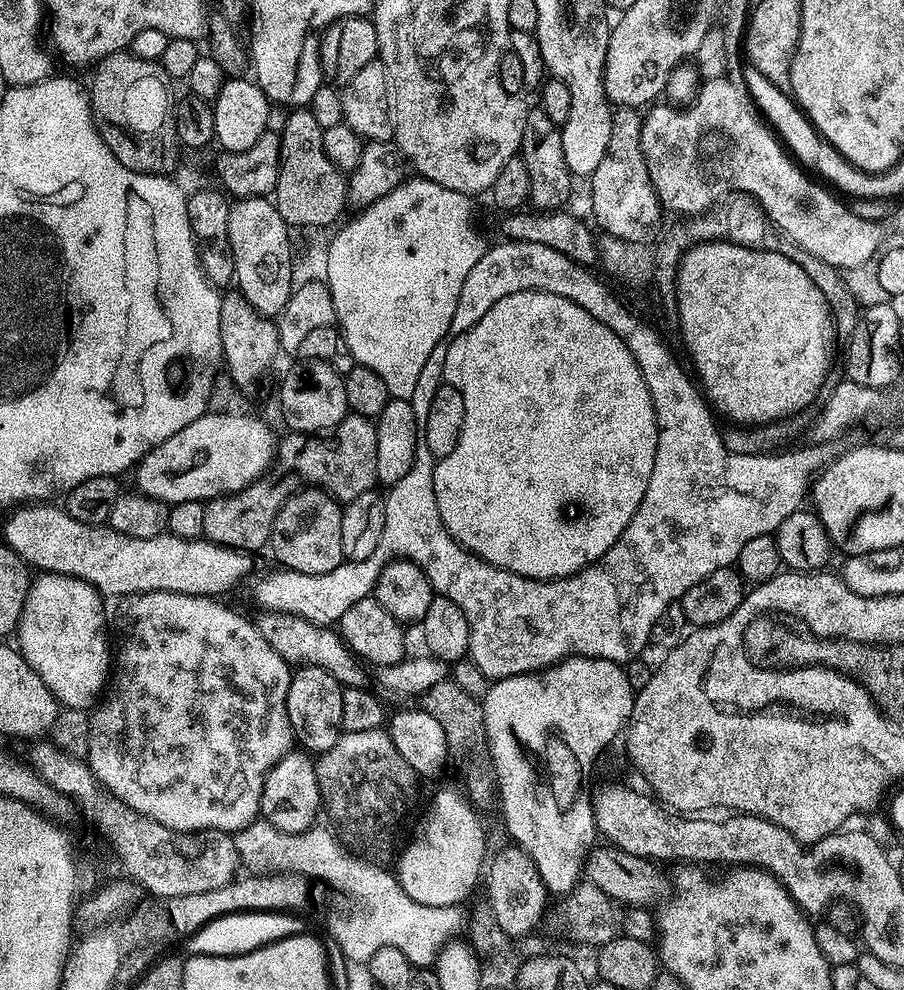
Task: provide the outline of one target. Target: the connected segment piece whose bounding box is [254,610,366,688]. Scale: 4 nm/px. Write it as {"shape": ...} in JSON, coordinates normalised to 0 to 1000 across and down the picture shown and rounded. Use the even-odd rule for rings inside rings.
{"shape":[[[284,617],[281,629],[284,636],[299,648],[299,653],[321,673],[340,673],[361,677],[381,695],[402,695],[403,675],[397,663],[386,655],[385,649],[376,643],[375,637],[366,633],[348,630],[333,622],[320,618]]]}

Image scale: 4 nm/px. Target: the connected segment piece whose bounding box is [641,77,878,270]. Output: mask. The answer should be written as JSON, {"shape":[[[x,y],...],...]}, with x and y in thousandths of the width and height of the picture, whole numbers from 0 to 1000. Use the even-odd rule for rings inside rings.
{"shape":[[[799,78],[780,82],[773,88],[769,100],[757,110],[751,111],[741,105],[733,106],[725,106],[718,117],[716,115],[711,120],[709,147],[720,184],[736,211],[741,210],[752,214],[748,216],[761,218],[773,216],[800,198],[810,194],[824,194],[826,198],[835,198],[836,203],[844,208],[845,215],[871,238],[878,240],[883,248],[896,253],[896,257],[909,261],[909,265],[918,265],[918,269],[933,273],[959,267],[966,262],[971,249],[961,233],[962,226],[947,219],[935,203],[924,202],[919,198],[921,195],[910,185],[904,184],[893,173],[882,169],[877,159],[865,148],[857,132],[843,120],[827,94],[811,80]]]}

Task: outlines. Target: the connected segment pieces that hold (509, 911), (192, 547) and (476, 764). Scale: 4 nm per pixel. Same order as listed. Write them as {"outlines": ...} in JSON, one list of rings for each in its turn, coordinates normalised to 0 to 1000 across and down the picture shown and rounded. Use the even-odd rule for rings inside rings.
{"outlines":[[[[562,853],[545,864],[544,873],[538,882],[535,893],[540,895],[541,916],[553,937],[567,947],[577,947],[590,939],[605,920],[608,902],[600,889],[591,868],[572,853]]],[[[44,507],[39,511],[21,512],[13,519],[15,521],[8,522],[10,525],[4,533],[3,548],[14,554],[27,565],[27,569],[37,575],[94,586],[95,589],[103,590],[107,598],[116,604],[140,604],[154,602],[156,598],[196,598],[243,604],[247,603],[247,598],[252,598],[260,590],[268,589],[279,578],[280,563],[263,554],[236,549],[229,543],[207,545],[189,539],[170,543],[143,543],[118,531],[86,527],[86,523],[77,523],[77,519],[70,512],[56,513],[58,511],[56,508]]],[[[494,687],[482,693],[476,695],[468,702],[467,711],[468,718],[477,721],[478,724],[483,725],[485,729],[489,732],[489,737],[493,740],[493,747],[497,763],[499,767],[504,771],[509,770],[509,776],[513,784],[513,790],[515,792],[514,801],[517,805],[528,813],[528,819],[537,822],[540,819],[542,813],[548,813],[551,794],[550,794],[550,780],[545,776],[543,764],[540,760],[539,743],[537,741],[537,719],[534,710],[527,704],[527,706],[518,701],[509,692],[501,689],[501,687]]]]}

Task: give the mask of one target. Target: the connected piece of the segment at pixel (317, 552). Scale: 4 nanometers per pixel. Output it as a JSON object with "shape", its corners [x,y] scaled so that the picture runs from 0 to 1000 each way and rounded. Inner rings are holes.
{"shape":[[[348,491],[333,492],[333,497],[327,497],[323,502],[311,508],[308,519],[301,522],[301,544],[299,554],[305,557],[305,562],[311,566],[315,575],[334,580],[361,580],[369,576],[375,570],[382,569],[378,556],[378,509],[362,497],[354,496]]]}

